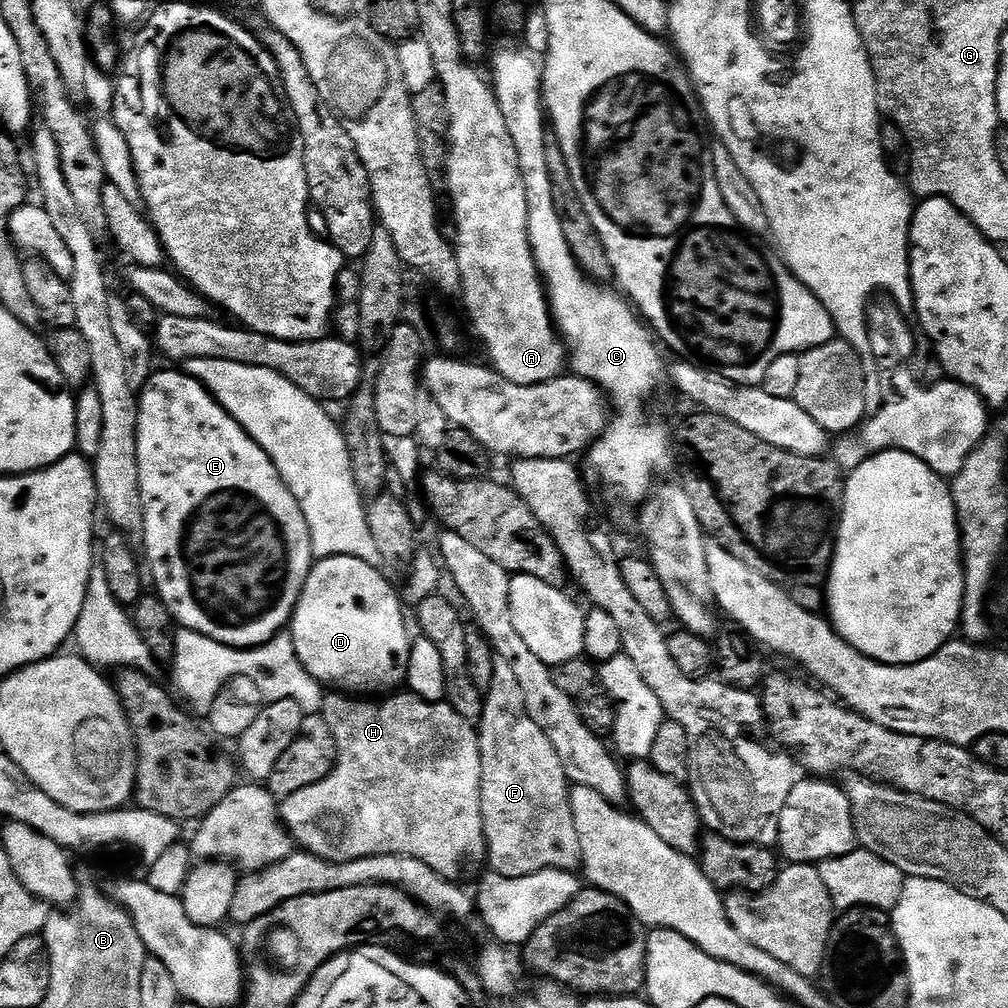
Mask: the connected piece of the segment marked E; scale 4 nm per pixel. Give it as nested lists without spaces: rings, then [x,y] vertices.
[[[156,372],[148,380],[148,385],[138,396],[140,413],[138,414],[138,478],[144,503],[144,552],[152,563],[152,580],[156,583],[155,595],[170,610],[173,620],[181,629],[197,632],[206,638],[214,638],[214,642],[225,644],[231,648],[256,648],[275,638],[279,632],[289,627],[292,616],[296,612],[296,603],[300,601],[308,575],[312,573],[314,557],[312,555],[312,539],[310,526],[306,526],[306,518],[302,514],[302,506],[294,498],[294,494],[280,477],[280,471],[274,462],[249,438],[248,431],[234,417],[212,399],[207,388],[187,372]]]

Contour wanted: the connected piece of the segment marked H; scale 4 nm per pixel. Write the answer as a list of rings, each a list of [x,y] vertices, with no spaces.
[[[407,690],[397,691],[387,698],[353,698],[348,694],[328,694],[324,698],[322,709],[324,721],[336,736],[336,766],[322,782],[306,786],[298,790],[298,794],[283,797],[280,804],[280,818],[284,827],[292,835],[293,841],[303,851],[329,860],[335,864],[354,862],[362,858],[374,858],[394,854],[418,858],[418,862],[426,862],[430,870],[442,874],[448,880],[456,880],[463,868],[471,864],[484,864],[488,855],[488,843],[484,841],[484,823],[482,822],[482,754],[480,753],[480,734],[473,721],[462,718],[446,702],[427,704],[422,698],[413,696]]]

